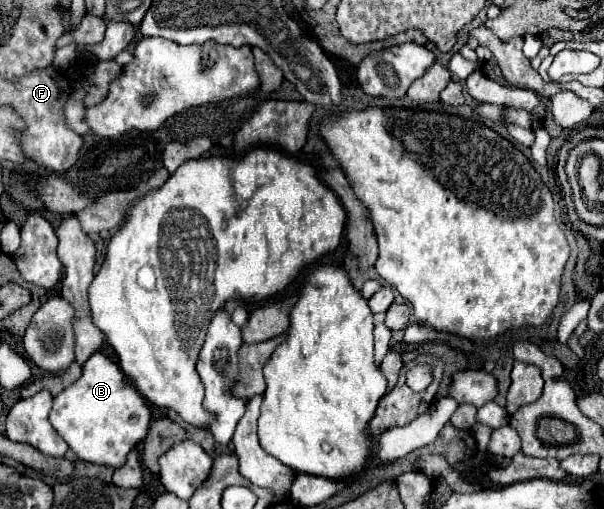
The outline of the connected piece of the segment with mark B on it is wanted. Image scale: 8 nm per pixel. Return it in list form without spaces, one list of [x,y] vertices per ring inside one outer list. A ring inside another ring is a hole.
[[[95,352],[85,362],[81,378],[55,396],[49,420],[79,460],[117,468],[125,464],[133,446],[145,440],[151,412],[145,398],[129,382],[125,372],[107,356]]]

